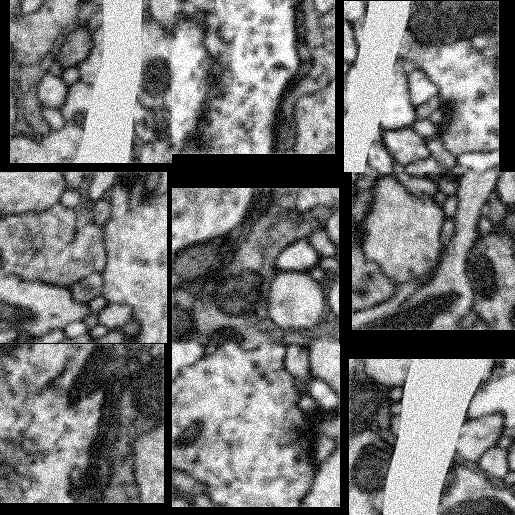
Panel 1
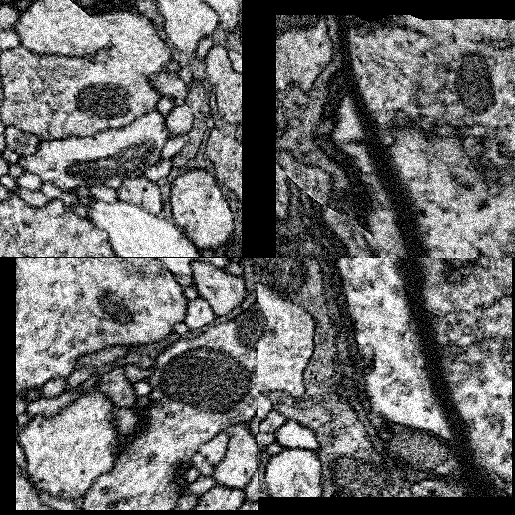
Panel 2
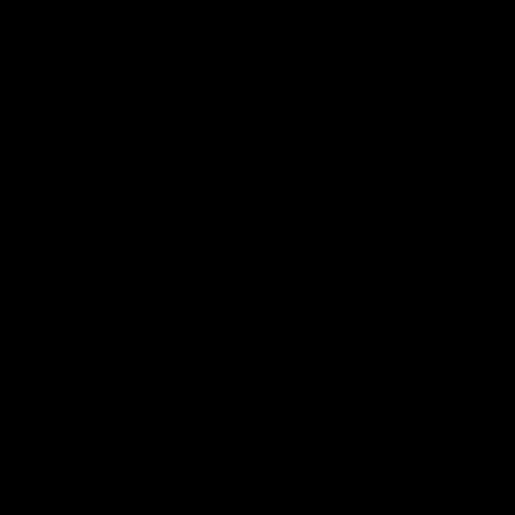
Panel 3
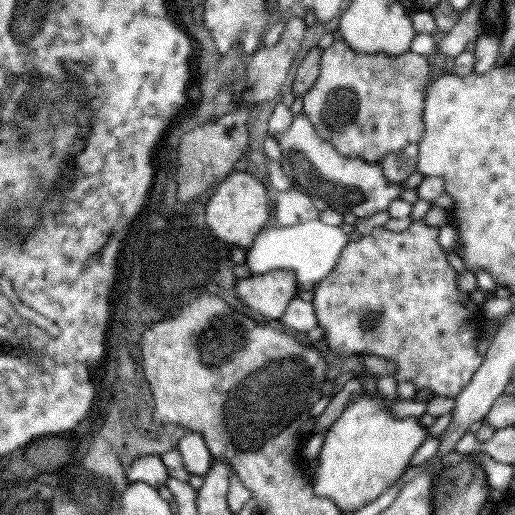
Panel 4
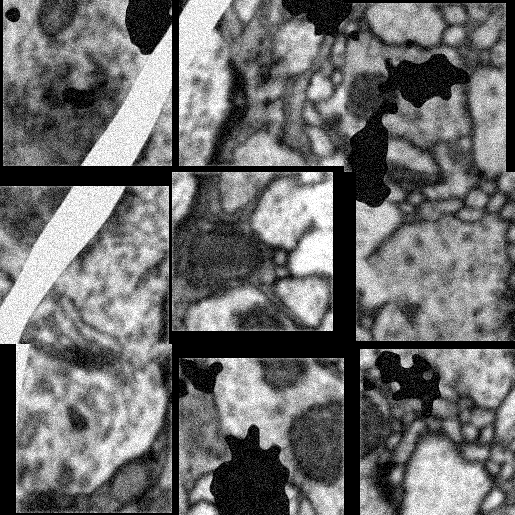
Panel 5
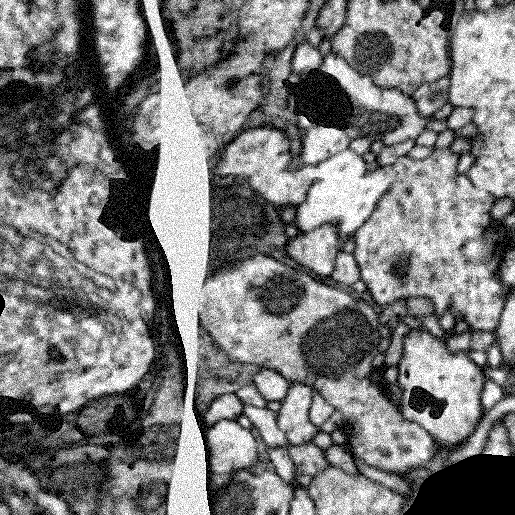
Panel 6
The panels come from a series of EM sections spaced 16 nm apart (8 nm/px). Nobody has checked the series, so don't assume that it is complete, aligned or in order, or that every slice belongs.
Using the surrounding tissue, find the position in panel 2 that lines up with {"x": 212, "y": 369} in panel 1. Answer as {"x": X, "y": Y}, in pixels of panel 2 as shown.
{"x": 71, "y": 231}

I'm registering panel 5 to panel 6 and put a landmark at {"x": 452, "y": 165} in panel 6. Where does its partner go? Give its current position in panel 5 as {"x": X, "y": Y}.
{"x": 502, "y": 231}

